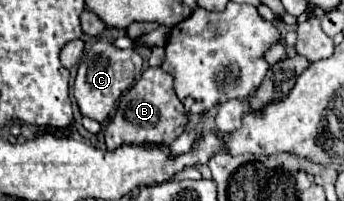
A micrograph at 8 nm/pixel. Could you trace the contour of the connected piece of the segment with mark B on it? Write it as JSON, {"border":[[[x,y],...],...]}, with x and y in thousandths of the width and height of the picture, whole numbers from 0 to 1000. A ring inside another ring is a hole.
{"border":[[[465,328],[419,348],[407,398],[349,488],[337,567],[308,617],[302,637],[308,726],[331,746],[355,716],[413,716],[413,706],[488,716],[512,697],[541,627],[541,547],[517,498],[500,418],[506,388],[488,358],[477,358]]]}

